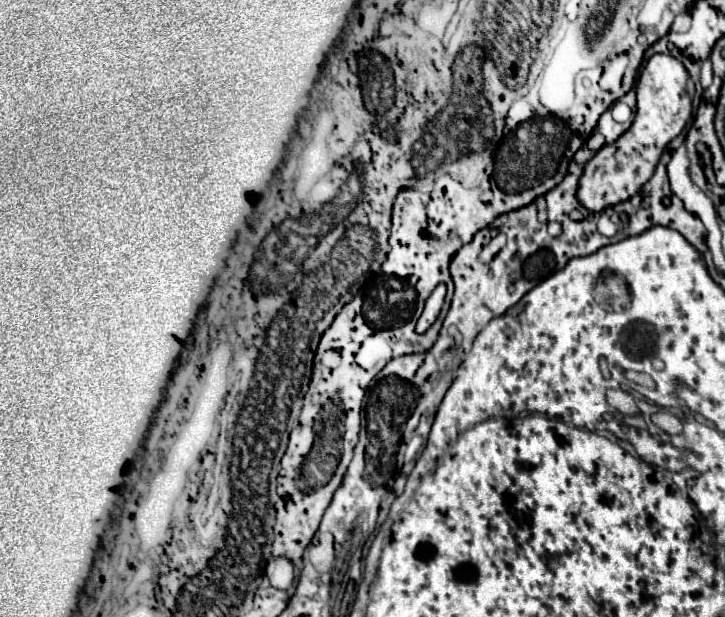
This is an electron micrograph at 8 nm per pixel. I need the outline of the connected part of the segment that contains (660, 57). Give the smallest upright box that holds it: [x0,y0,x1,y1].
[577,54,691,212]

